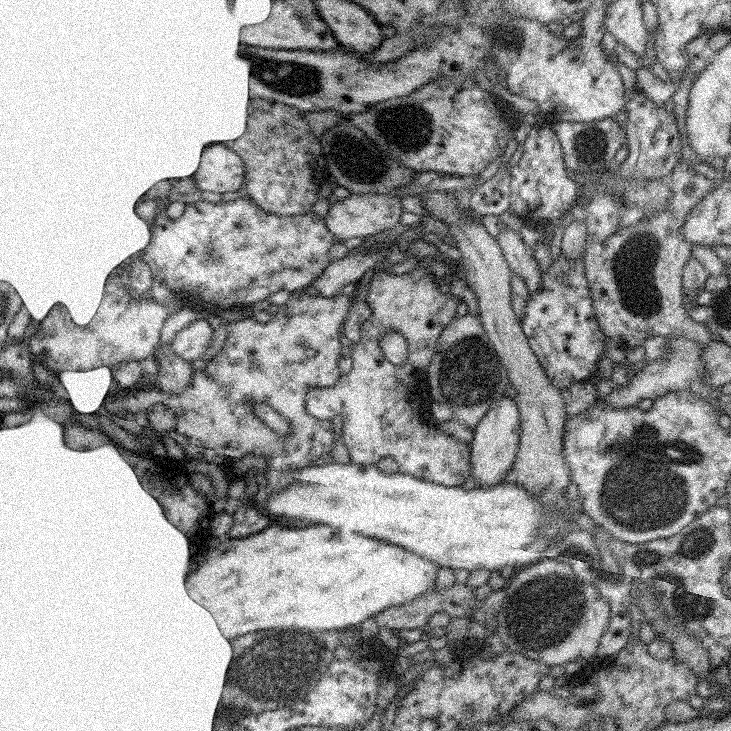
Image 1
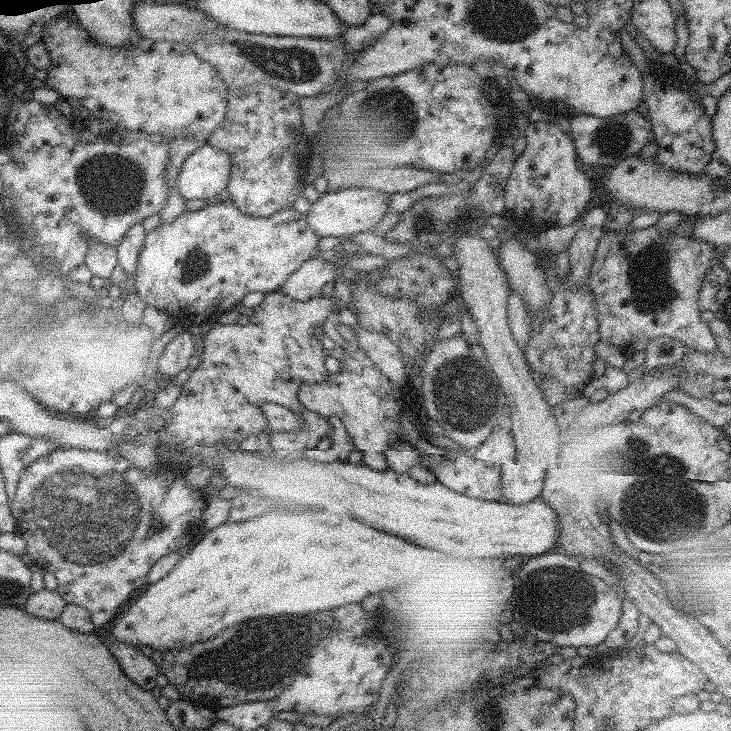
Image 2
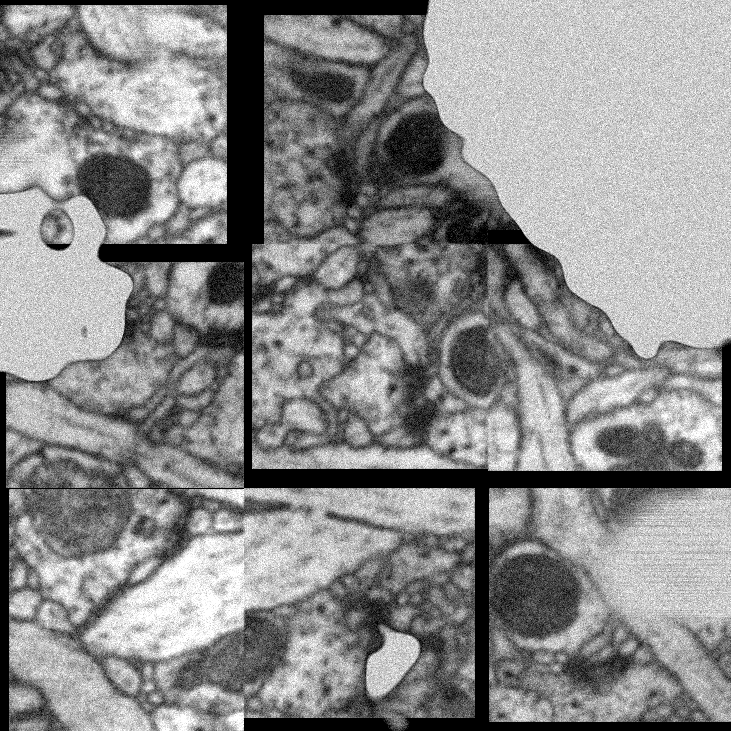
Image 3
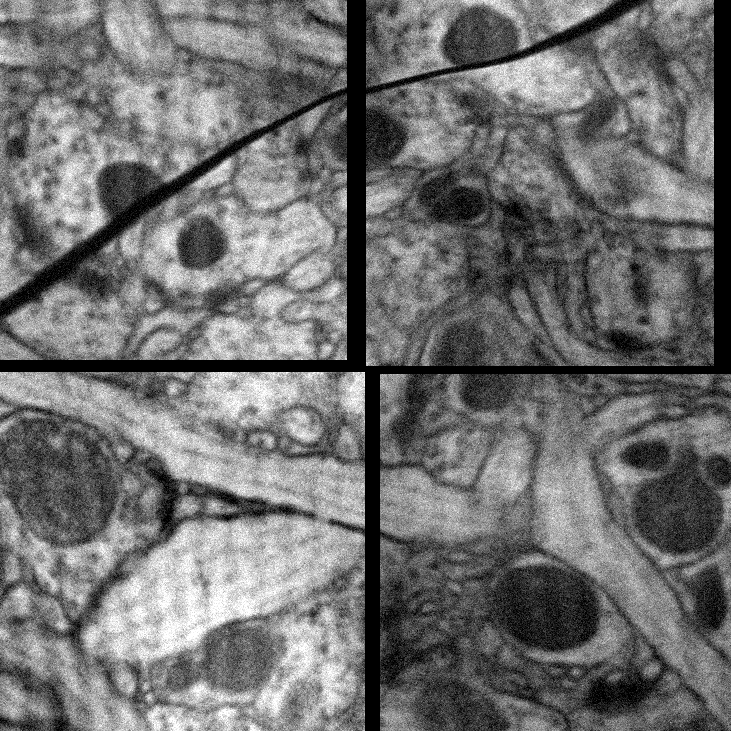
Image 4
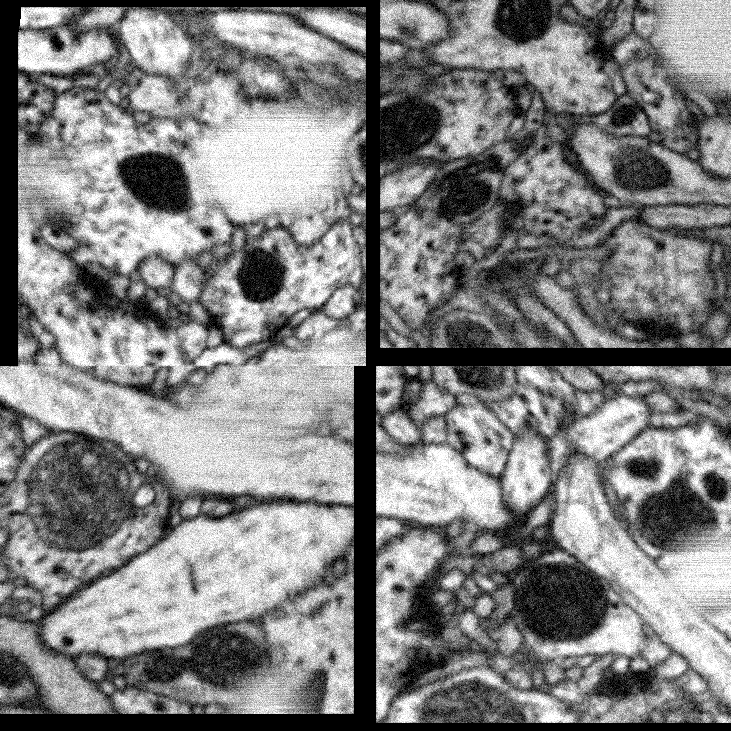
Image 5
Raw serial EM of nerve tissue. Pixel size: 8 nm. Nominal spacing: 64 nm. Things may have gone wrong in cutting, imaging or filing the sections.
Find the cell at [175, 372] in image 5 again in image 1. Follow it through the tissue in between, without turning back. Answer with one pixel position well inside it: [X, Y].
[190, 346]

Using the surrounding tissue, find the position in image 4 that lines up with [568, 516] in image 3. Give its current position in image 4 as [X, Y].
[580, 526]

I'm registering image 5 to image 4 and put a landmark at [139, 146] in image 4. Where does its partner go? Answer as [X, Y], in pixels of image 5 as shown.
[157, 136]

